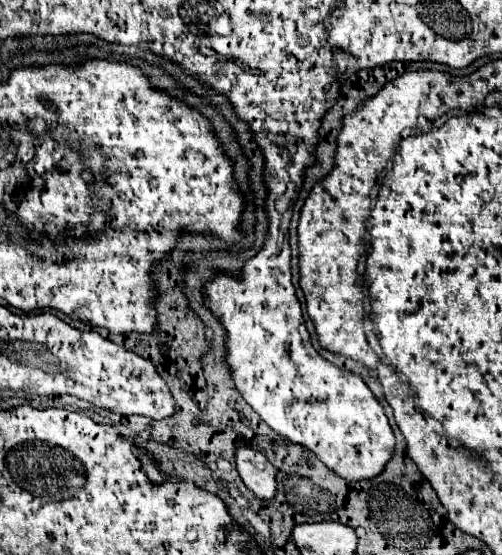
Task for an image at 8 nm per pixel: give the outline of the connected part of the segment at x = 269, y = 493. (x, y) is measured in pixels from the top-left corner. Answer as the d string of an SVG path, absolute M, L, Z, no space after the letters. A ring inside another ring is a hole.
M246 447L236 449L236 469L242 477L244 485L260 499L272 499L276 493L274 481L274 467L272 463L260 453Z

